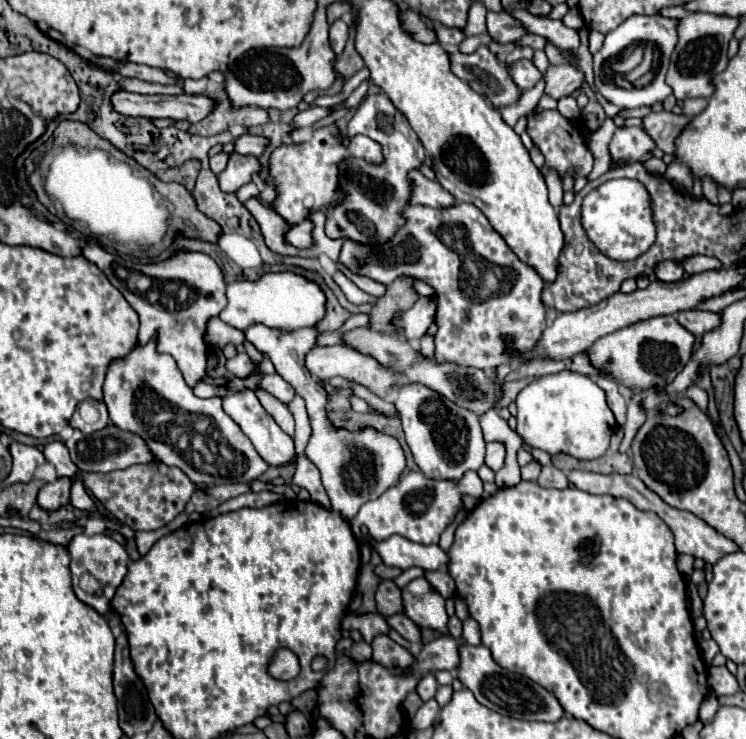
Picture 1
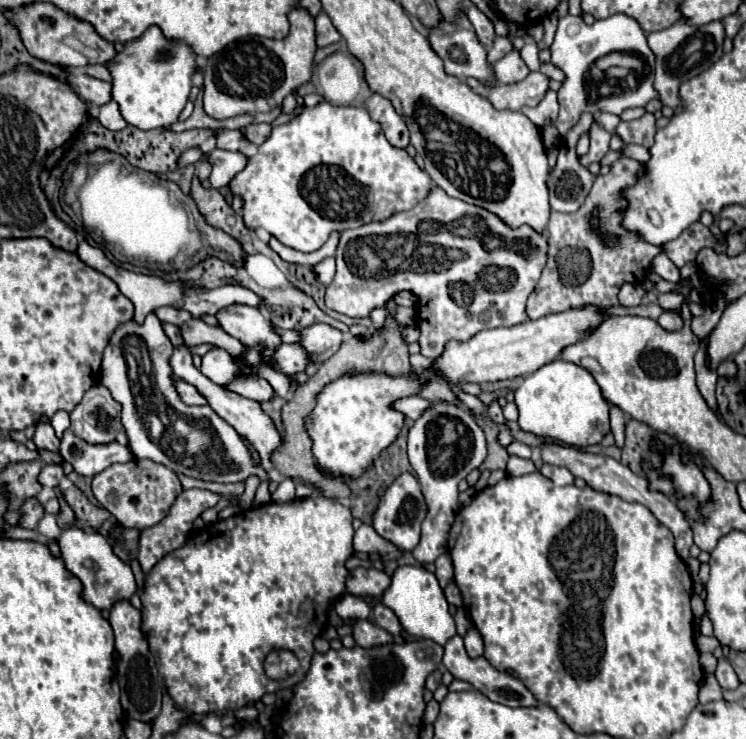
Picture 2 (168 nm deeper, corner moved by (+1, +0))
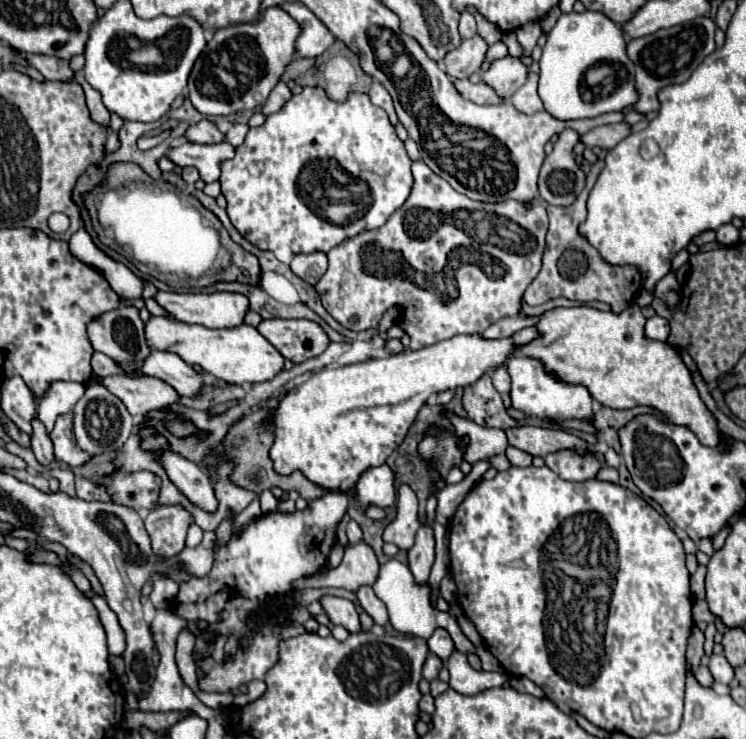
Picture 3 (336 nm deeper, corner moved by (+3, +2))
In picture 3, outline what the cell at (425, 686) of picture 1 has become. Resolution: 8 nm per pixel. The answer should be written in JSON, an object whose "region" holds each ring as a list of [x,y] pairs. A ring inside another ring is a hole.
{"region":[[[428,654],[428,658],[426,658],[426,662],[424,662],[424,672],[422,672],[422,676],[430,682],[430,680],[434,680],[434,678],[438,678],[438,672],[440,672],[440,668],[444,666],[444,662],[436,656],[436,654]]]}

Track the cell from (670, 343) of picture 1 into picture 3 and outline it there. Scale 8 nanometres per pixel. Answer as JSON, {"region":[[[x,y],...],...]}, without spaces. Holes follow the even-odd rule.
{"region":[[[632,304],[622,314],[590,306],[552,308],[542,312],[534,324],[538,338],[516,346],[514,354],[540,360],[546,374],[554,374],[566,384],[584,386],[594,400],[608,408],[654,406],[668,414],[672,424],[690,426],[704,446],[716,446],[720,430],[700,400],[686,364],[666,342],[650,342],[644,336],[644,322],[646,318],[638,304]]]}

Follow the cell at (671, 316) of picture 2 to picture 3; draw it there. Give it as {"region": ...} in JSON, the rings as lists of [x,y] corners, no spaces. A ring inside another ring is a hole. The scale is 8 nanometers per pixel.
{"region":[[[654,316],[654,318],[646,320],[644,334],[646,334],[648,340],[660,340],[660,342],[664,342],[668,338],[668,334],[670,334],[670,324],[662,316]]]}

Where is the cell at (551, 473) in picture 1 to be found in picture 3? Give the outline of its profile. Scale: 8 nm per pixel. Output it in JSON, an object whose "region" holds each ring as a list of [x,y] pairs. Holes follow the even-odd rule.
{"region":[[[558,450],[546,456],[546,466],[570,482],[584,482],[594,478],[604,464],[592,454],[580,456],[574,450]]]}

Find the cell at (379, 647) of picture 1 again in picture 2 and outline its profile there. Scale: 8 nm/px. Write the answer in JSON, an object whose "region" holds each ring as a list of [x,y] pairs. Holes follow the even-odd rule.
{"region":[[[358,620],[356,622],[354,640],[362,648],[374,648],[374,646],[384,646],[384,644],[392,644],[394,642],[392,634],[388,634],[384,628],[378,628],[370,620]]]}

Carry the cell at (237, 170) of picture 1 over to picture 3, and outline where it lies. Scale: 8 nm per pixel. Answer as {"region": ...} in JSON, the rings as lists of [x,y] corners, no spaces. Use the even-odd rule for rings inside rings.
{"region":[[[174,142],[166,154],[176,166],[186,168],[194,166],[200,172],[204,182],[214,182],[220,178],[220,162],[234,156],[234,148],[228,142],[220,144],[190,144],[190,142]]]}

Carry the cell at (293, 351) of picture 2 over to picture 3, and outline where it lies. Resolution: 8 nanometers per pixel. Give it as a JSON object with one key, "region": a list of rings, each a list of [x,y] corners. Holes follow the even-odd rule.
{"region":[[[150,316],[144,324],[144,336],[150,350],[174,352],[186,364],[200,366],[228,384],[266,382],[284,366],[282,354],[278,354],[278,350],[274,350],[274,346],[270,346],[270,342],[266,342],[266,338],[248,324],[240,324],[236,328],[206,328],[202,324],[184,324],[166,316]]]}

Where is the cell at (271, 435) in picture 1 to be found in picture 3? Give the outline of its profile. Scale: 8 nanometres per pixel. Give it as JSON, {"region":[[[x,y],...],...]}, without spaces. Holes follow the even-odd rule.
{"region":[[[154,350],[146,356],[142,366],[138,368],[138,374],[160,378],[166,384],[170,384],[180,396],[196,396],[202,382],[202,376],[194,372],[192,366],[186,366],[182,358],[170,352]]]}

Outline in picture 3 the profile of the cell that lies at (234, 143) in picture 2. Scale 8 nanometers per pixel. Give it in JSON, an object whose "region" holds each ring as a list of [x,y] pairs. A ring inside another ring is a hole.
{"region":[[[200,120],[192,126],[188,126],[184,138],[194,144],[216,144],[216,142],[226,140],[224,134],[210,120]]]}

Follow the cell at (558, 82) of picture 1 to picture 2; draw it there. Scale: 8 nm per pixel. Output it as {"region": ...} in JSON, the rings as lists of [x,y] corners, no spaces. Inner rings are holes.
{"region":[[[530,72],[518,84],[494,84],[488,86],[488,100],[498,110],[520,110],[522,106],[538,106],[540,100],[546,96],[550,78],[542,72]]]}

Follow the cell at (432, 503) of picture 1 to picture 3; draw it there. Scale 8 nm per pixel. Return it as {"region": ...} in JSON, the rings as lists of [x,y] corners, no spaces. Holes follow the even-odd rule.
{"region":[[[400,486],[398,490],[398,514],[384,530],[384,542],[392,542],[402,550],[410,550],[414,536],[420,528],[418,522],[418,498],[410,486]]]}

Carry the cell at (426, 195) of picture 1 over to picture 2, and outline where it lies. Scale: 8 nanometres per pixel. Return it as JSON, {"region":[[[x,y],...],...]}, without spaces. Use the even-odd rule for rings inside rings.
{"region":[[[322,102],[314,108],[306,106],[292,122],[274,126],[270,138],[258,148],[258,154],[248,160],[244,172],[232,180],[230,188],[232,194],[244,198],[242,210],[248,228],[264,228],[284,246],[300,252],[314,252],[334,230],[342,232],[346,228],[358,228],[370,220],[386,220],[396,212],[414,208],[430,194],[434,184],[406,150],[388,144],[380,124],[370,118],[366,108]]]}

